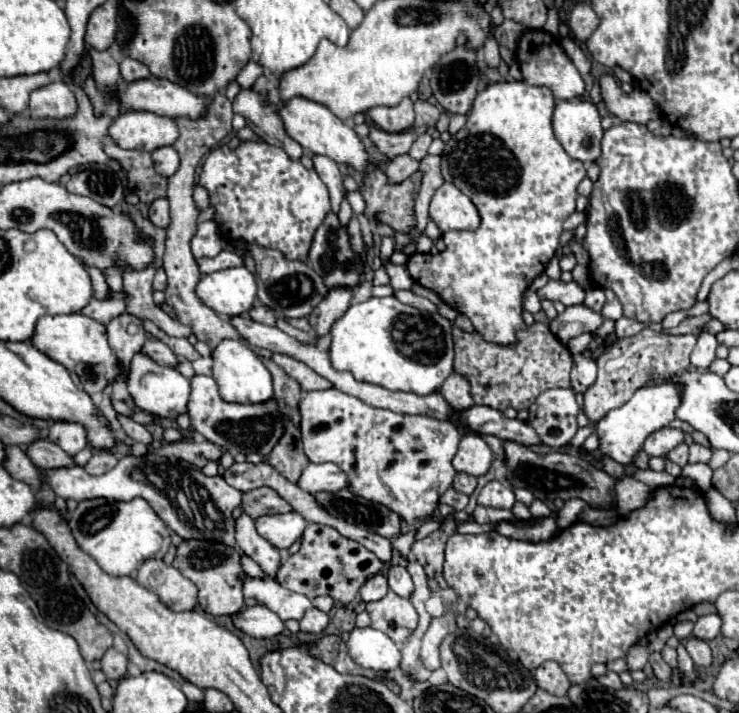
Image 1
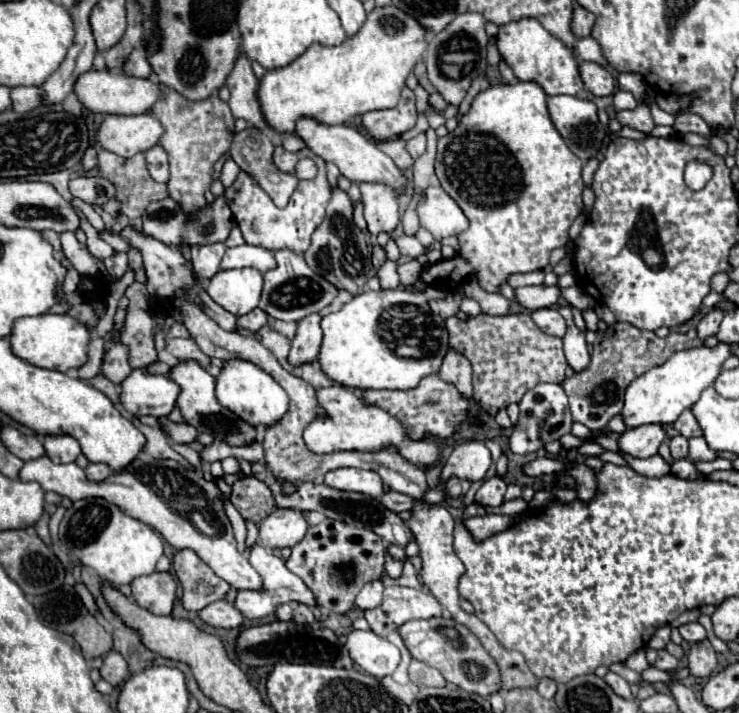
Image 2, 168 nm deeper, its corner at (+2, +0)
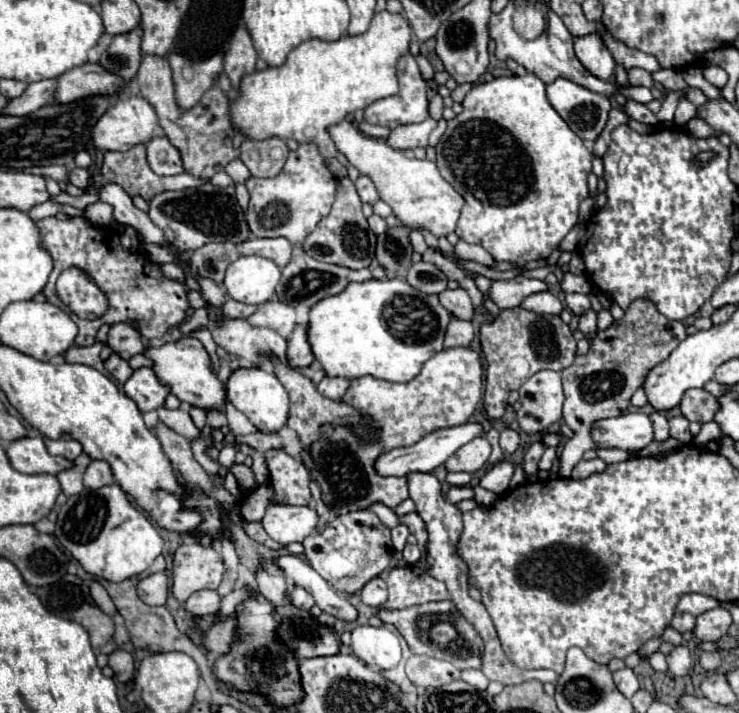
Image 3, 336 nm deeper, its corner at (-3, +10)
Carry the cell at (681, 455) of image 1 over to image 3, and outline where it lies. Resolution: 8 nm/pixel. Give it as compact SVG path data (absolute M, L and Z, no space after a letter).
M673 416L673 418L669 418L669 434L671 434L671 438L679 440L681 444L689 444L691 442L689 420L685 416Z

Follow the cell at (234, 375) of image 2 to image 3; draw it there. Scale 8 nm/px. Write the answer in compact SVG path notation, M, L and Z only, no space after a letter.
M239 368L231 374L231 378L227 382L227 398L263 434L279 432L287 424L289 394L285 392L283 384L277 380L275 374L269 374L261 368Z

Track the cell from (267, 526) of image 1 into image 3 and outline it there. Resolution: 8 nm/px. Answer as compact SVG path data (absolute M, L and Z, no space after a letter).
M271 502L261 524L275 542L287 546L291 542L303 542L309 534L313 534L317 530L319 518L317 512L309 506L287 506Z

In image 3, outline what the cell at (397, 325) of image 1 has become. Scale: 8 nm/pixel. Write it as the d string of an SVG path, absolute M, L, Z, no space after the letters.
M405 280L351 282L339 294L325 296L309 310L307 340L327 376L373 376L389 382L409 382L429 356L441 352L449 312L437 296L425 296Z

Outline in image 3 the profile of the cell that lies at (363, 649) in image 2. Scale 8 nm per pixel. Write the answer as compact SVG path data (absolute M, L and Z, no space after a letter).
M357 626L351 634L351 652L381 670L395 668L401 660L399 636L387 628Z

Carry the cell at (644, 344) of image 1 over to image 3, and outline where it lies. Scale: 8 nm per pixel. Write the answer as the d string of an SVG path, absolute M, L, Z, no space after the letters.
M637 298L621 320L613 322L607 330L599 330L591 338L591 346L585 356L575 356L575 362L563 370L563 422L575 434L565 442L559 456L561 478L569 478L575 464L593 448L593 440L589 440L589 424L601 416L623 414L629 408L633 392L645 382L649 370L661 364L685 338L687 332L681 322L667 320L651 300Z

